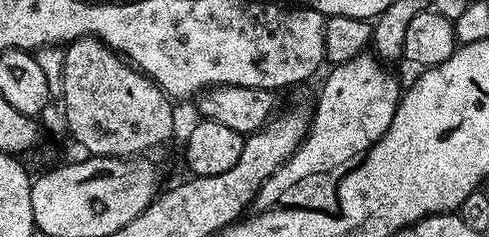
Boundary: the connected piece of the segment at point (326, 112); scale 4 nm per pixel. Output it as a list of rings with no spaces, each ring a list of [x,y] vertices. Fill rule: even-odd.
[[[360,54],[345,61],[343,64],[336,64],[330,69],[332,71],[327,76],[327,81],[323,84],[323,89],[319,92],[319,101],[313,104],[311,114],[311,129],[308,130],[306,138],[301,142],[301,146],[284,162],[279,169],[269,177],[261,186],[261,190],[255,195],[254,207],[259,212],[268,212],[271,208],[304,208],[305,210],[313,210],[314,212],[330,212],[334,213],[339,207],[339,181],[343,179],[343,175],[352,170],[362,162],[364,156],[371,147],[378,142],[385,134],[385,130],[389,130],[389,126],[393,122],[393,114],[397,114],[397,106],[399,105],[399,97],[401,95],[401,87],[399,88],[399,80],[390,72],[388,65],[380,60],[374,54]]]

